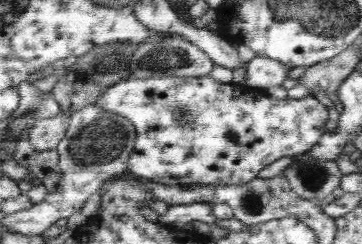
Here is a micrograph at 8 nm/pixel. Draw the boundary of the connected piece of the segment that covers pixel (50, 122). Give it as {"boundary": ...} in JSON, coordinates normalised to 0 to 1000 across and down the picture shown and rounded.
{"boundary":[[[169,467],[144,488],[113,488],[75,549],[80,594],[108,627],[152,615],[188,529],[191,480]]]}

